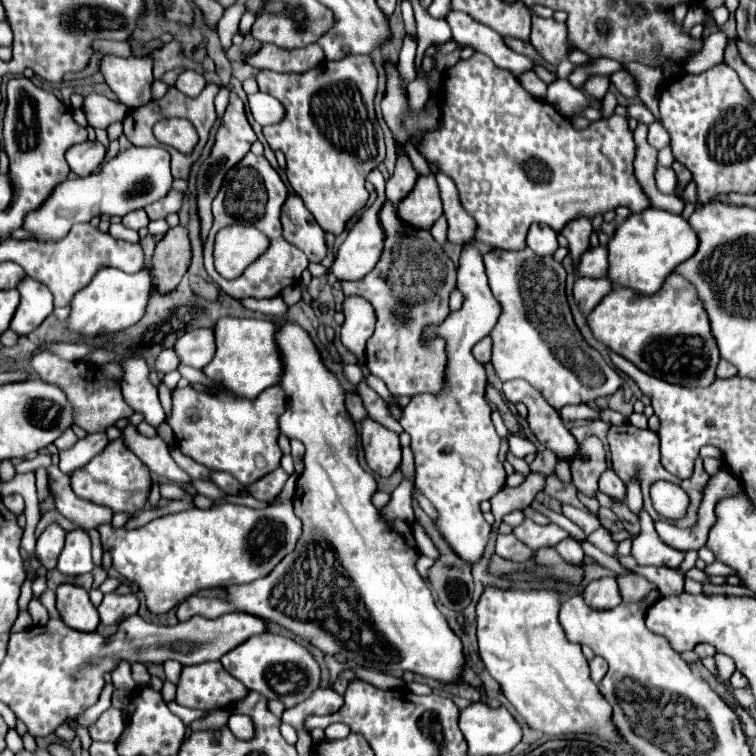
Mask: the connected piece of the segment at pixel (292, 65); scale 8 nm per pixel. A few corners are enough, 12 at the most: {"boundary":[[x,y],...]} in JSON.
{"boundary":[[262,44],[258,70],[306,72],[324,62],[318,44],[292,52]]}

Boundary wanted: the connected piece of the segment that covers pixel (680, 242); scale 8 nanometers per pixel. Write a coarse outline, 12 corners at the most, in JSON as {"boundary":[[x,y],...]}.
{"boundary":[[630,214],[608,242],[608,278],[656,294],[698,236],[680,214]]}

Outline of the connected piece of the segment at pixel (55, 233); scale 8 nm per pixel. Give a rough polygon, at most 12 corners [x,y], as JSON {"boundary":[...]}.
{"boundary":[[120,150],[66,180],[24,228],[60,240],[94,216],[124,216],[172,188],[170,154]]}

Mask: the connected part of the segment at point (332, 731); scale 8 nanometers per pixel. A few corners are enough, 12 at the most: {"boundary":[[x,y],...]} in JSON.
{"boundary":[[332,724],[326,728],[330,740],[346,738],[350,728],[346,724]]}

